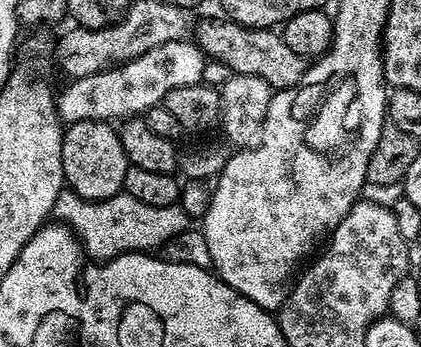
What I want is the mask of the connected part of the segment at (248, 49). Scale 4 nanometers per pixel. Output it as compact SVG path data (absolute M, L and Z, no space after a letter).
M230 17L223 19L203 19L194 24L193 41L203 50L208 60L223 62L236 75L256 75L273 89L297 85L309 66L308 60L293 53L285 45L282 34L275 29L242 27Z

